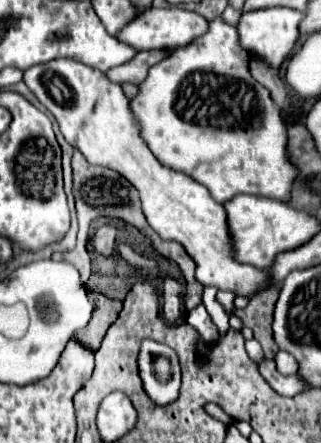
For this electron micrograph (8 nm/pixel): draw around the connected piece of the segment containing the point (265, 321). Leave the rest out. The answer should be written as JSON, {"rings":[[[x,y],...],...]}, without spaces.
{"rings":[[[274,285],[268,291],[262,291],[258,299],[252,299],[246,309],[248,327],[254,331],[254,339],[262,345],[266,359],[274,359],[278,353],[278,345],[274,343],[272,337],[272,313],[276,299],[278,299],[278,287]]]}

